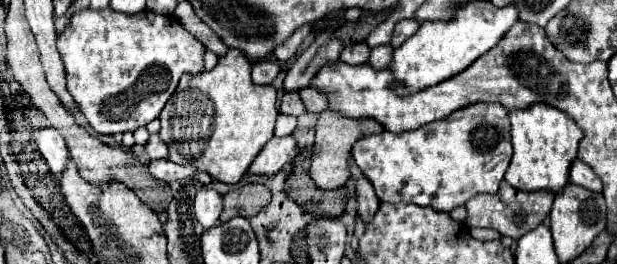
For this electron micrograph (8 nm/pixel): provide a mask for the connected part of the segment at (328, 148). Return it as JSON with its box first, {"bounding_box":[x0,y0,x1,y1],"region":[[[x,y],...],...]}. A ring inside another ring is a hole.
{"bounding_box":[310,111,382,189],"region":[[[322,111],[316,121],[316,141],[314,141],[314,151],[312,151],[312,165],[310,165],[310,179],[320,187],[320,189],[338,189],[342,187],[350,175],[348,175],[348,157],[352,151],[352,145],[356,139],[380,133],[382,127],[374,119],[350,119],[336,115],[334,111]]]}

